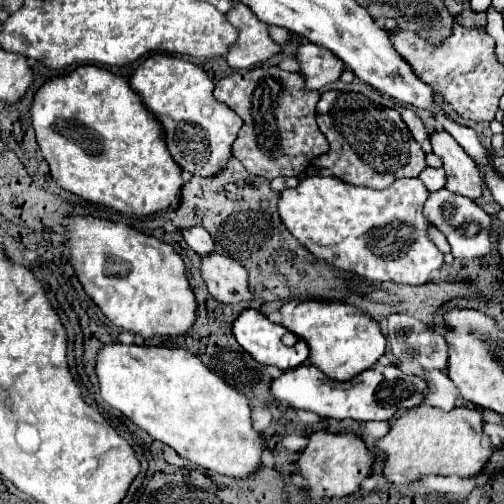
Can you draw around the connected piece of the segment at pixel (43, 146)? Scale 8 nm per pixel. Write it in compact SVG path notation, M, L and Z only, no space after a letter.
M80 65L36 91L30 119L38 147L62 189L138 217L162 211L178 199L180 167L168 153L164 129L124 77L96 65Z

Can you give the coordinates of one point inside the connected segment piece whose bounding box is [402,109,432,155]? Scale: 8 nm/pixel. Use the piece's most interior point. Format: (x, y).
(410, 118)

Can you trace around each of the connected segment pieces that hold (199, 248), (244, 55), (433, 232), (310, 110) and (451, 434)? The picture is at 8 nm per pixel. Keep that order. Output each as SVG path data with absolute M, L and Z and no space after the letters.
M192 227L192 229L182 229L180 231L184 241L188 243L188 247L192 251L196 251L198 255L208 255L214 251L214 243L210 239L210 233L204 227Z
M234 3L234 7L226 13L226 19L236 29L240 29L238 41L226 53L226 61L230 67L248 69L280 51L280 45L270 39L268 27L258 21L258 17L244 3Z
M428 227L428 237L434 241L434 245L442 251L442 253L450 253L450 245L448 245L448 241L446 241L446 237L436 229L436 227Z
M254 67L244 75L234 73L216 83L214 99L226 103L244 121L232 143L232 157L252 175L266 179L280 175L296 177L308 167L310 159L328 151L328 141L316 125L316 101L320 93L306 91L302 77L296 73L278 67Z
M420 405L406 411L402 417L390 421L390 431L376 441L376 449L386 455L384 459L384 477L390 483L410 483L424 475L458 475L458 477L472 477L482 471L488 457L492 455L492 445L488 435L482 431L482 417L476 409L468 407L454 407L452 411L444 411L430 405Z

